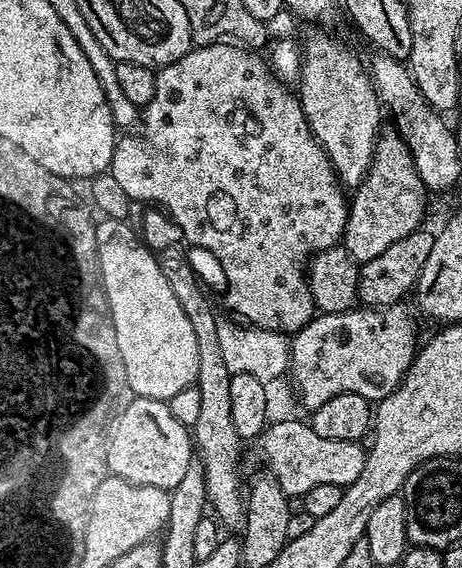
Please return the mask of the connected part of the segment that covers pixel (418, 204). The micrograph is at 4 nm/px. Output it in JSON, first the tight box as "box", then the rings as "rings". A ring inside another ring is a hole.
{"box":[341,137,429,265],"rings":[[[383,137],[376,138],[371,168],[350,196],[347,230],[341,245],[361,265],[373,261],[373,257],[385,253],[389,245],[401,241],[401,237],[409,237],[409,233],[424,226],[423,214],[427,211],[429,188],[421,181],[410,155],[400,153],[395,156],[403,150],[403,140],[398,137],[392,137],[388,143]],[[387,151],[391,154],[388,159]]]}

